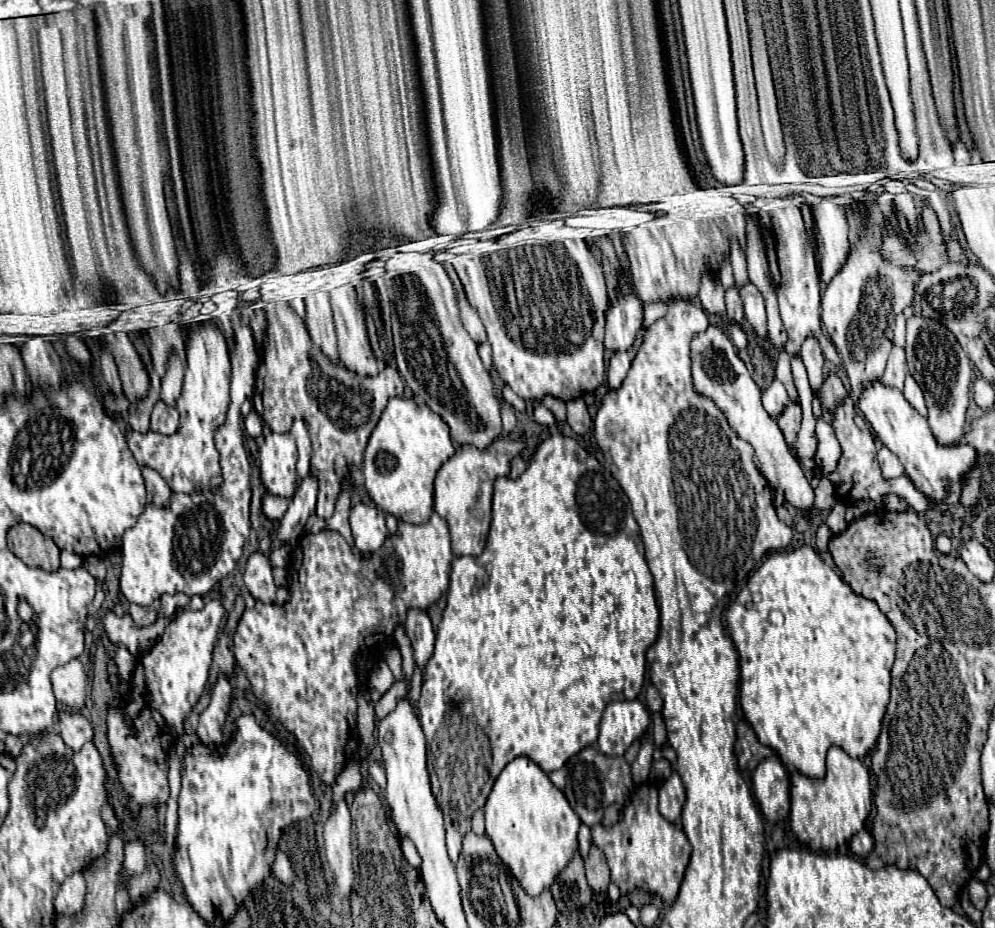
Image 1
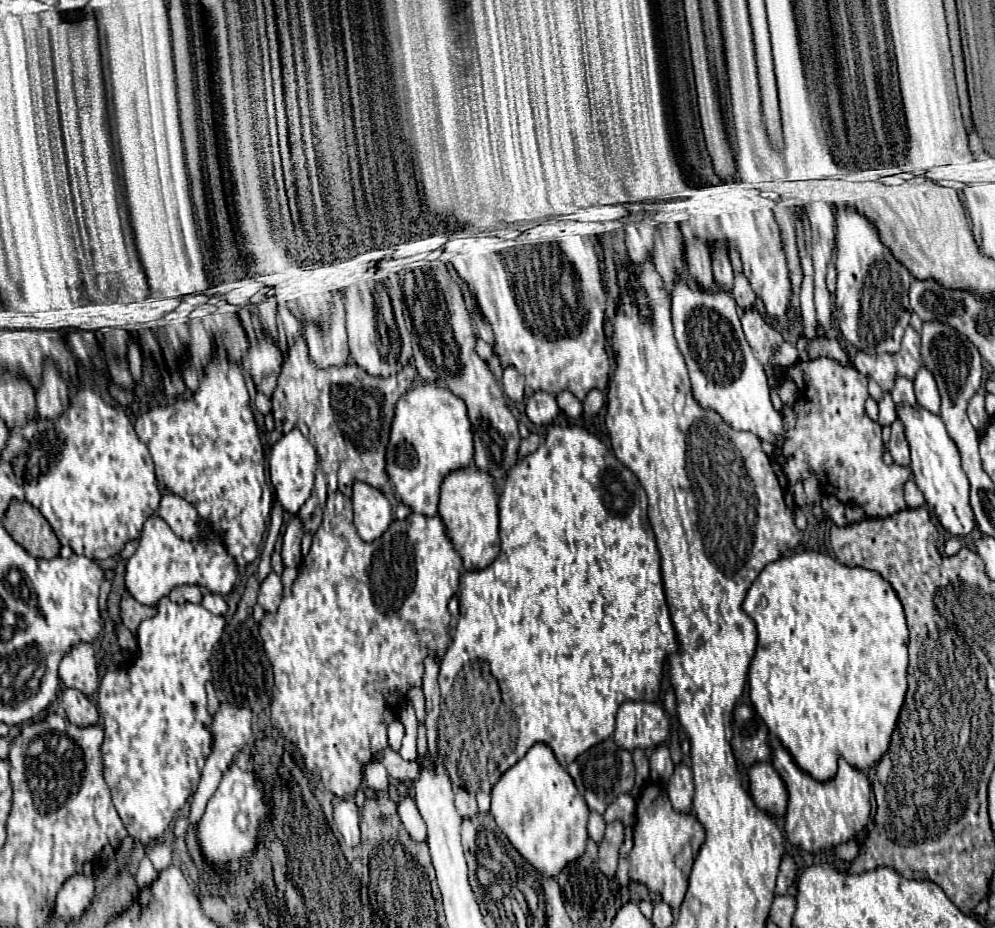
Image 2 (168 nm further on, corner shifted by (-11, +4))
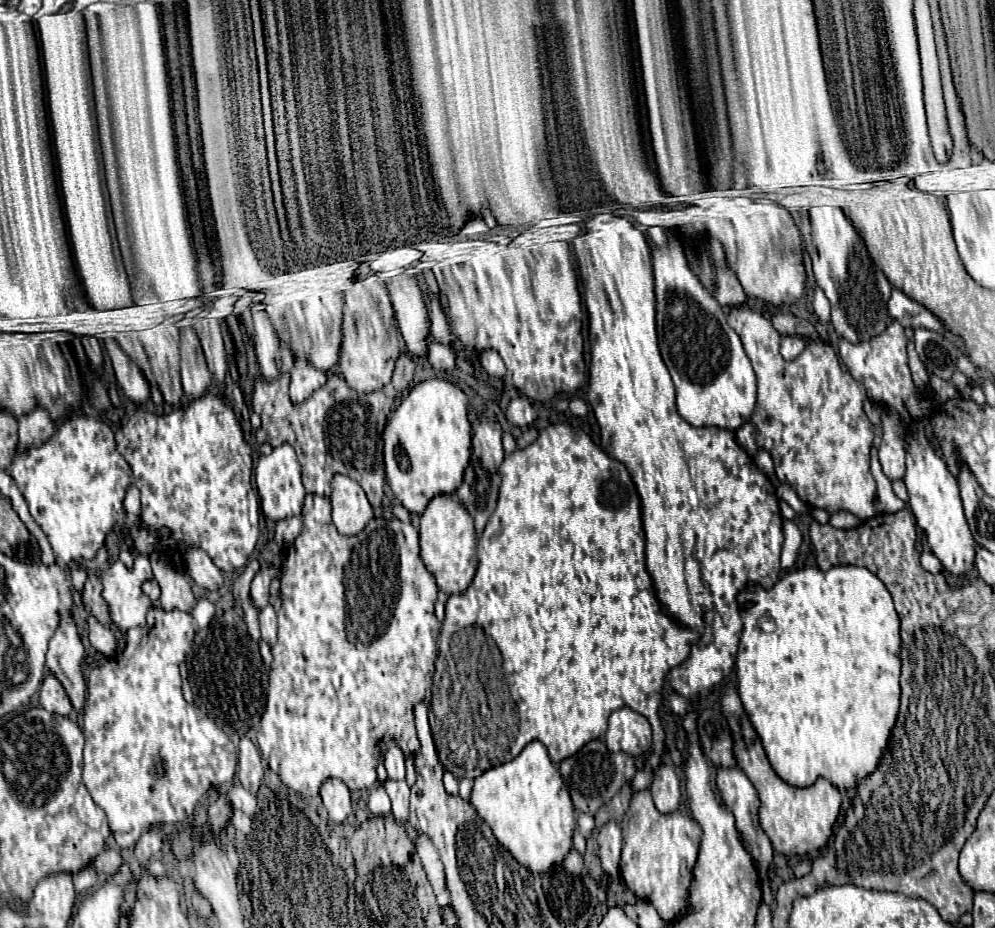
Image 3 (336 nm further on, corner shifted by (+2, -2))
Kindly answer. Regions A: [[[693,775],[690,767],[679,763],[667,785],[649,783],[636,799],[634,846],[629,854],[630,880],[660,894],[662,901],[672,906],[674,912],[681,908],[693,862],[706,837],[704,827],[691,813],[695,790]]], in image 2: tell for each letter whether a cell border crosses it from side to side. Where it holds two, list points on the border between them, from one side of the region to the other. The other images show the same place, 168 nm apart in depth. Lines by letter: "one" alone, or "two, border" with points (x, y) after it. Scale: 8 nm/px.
A: two, border (665, 786), (670, 804), (678, 811), (690, 813)

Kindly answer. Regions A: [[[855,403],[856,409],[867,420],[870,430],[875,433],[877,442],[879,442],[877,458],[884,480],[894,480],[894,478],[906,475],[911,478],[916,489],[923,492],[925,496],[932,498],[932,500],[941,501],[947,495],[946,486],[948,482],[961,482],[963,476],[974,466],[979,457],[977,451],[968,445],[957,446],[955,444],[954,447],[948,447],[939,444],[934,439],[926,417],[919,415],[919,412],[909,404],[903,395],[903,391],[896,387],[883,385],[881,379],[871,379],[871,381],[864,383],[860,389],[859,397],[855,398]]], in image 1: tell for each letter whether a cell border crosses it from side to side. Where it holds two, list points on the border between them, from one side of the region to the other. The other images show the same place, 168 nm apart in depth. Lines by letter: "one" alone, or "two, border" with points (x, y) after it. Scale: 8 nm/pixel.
A: two, border (879, 445), (884, 445), (900, 461), (904, 474)

